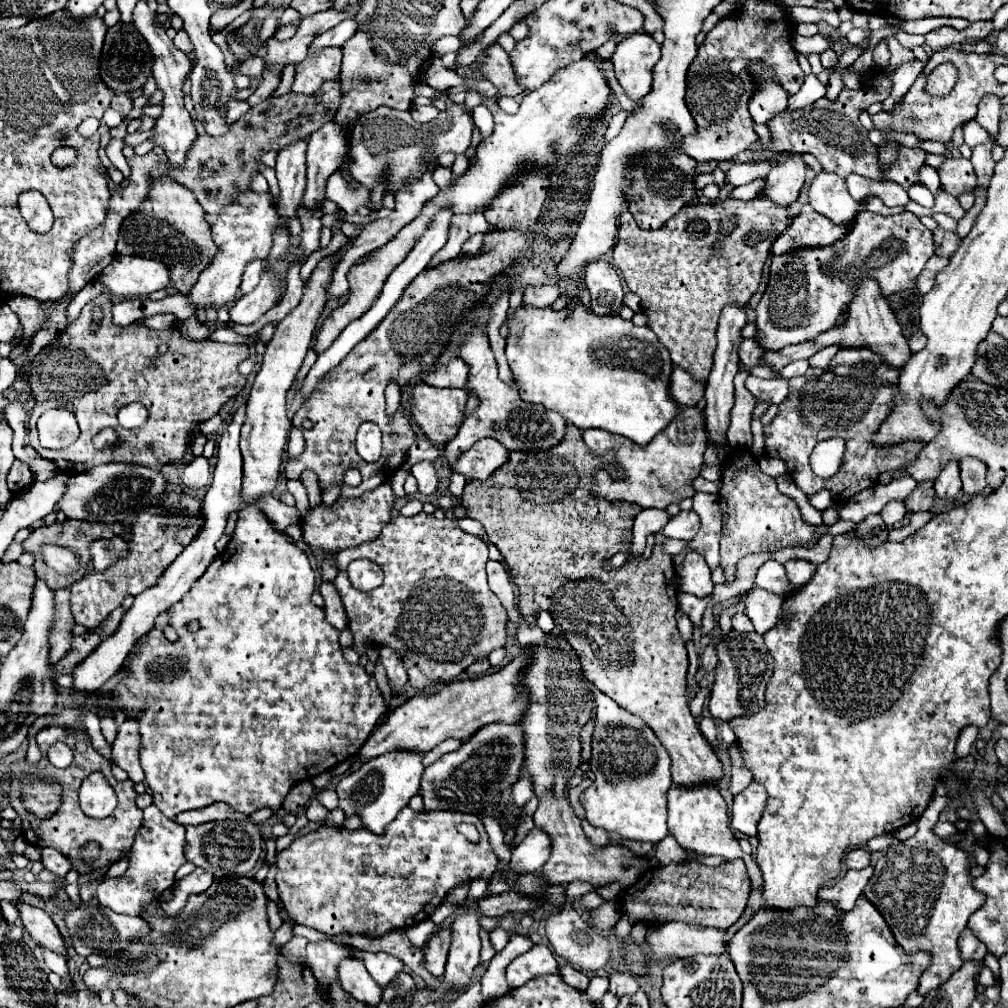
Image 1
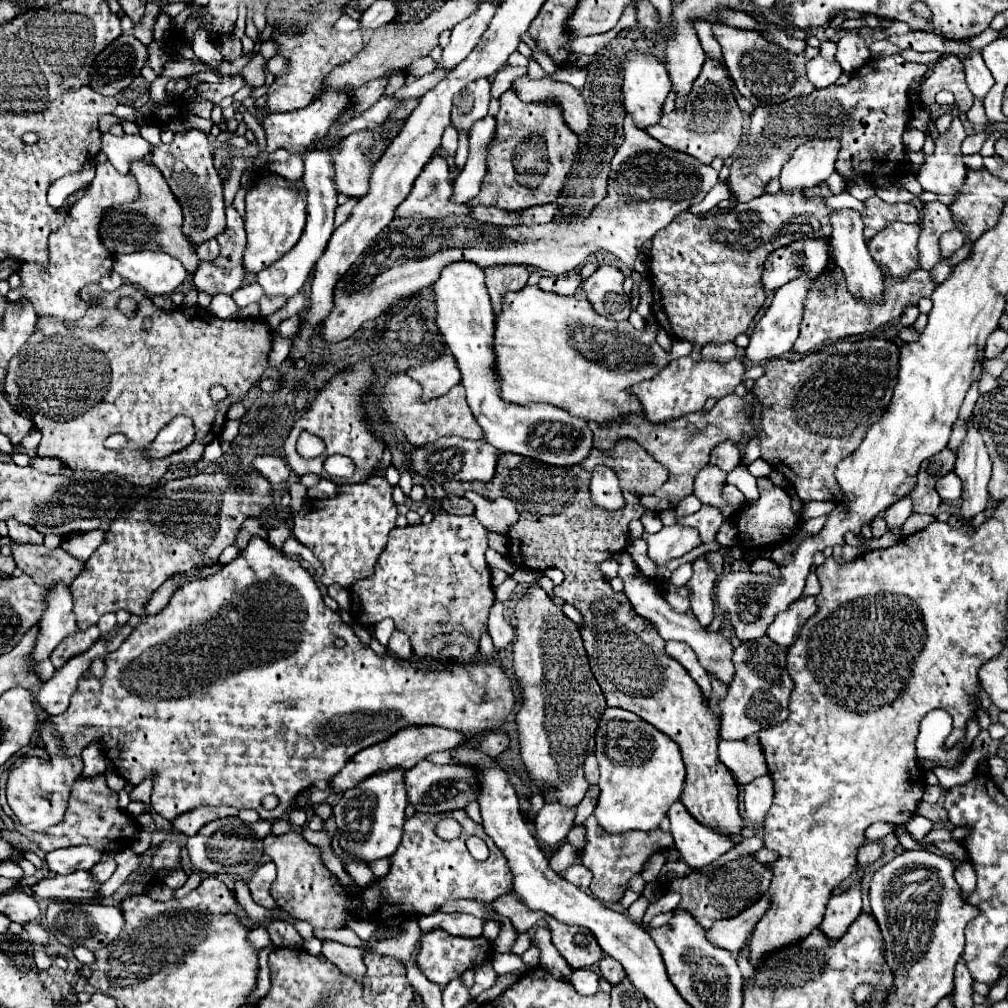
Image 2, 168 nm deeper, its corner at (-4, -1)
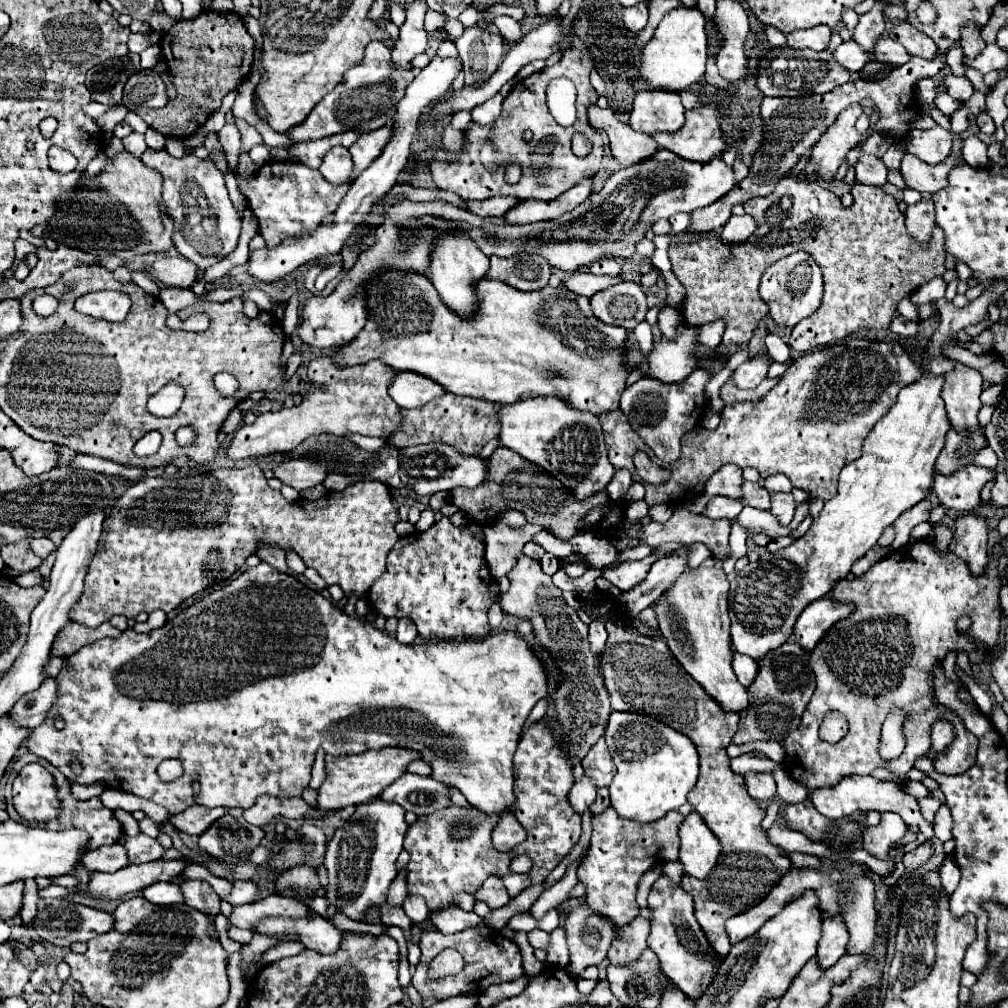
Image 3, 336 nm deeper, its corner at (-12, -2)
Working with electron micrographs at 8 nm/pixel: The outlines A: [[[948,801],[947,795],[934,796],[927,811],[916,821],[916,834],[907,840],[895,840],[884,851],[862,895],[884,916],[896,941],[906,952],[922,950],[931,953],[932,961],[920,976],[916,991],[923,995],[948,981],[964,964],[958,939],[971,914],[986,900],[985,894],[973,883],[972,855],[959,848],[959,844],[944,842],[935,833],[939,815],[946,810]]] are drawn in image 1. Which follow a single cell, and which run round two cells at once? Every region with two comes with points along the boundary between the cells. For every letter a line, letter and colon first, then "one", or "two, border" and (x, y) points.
A: one

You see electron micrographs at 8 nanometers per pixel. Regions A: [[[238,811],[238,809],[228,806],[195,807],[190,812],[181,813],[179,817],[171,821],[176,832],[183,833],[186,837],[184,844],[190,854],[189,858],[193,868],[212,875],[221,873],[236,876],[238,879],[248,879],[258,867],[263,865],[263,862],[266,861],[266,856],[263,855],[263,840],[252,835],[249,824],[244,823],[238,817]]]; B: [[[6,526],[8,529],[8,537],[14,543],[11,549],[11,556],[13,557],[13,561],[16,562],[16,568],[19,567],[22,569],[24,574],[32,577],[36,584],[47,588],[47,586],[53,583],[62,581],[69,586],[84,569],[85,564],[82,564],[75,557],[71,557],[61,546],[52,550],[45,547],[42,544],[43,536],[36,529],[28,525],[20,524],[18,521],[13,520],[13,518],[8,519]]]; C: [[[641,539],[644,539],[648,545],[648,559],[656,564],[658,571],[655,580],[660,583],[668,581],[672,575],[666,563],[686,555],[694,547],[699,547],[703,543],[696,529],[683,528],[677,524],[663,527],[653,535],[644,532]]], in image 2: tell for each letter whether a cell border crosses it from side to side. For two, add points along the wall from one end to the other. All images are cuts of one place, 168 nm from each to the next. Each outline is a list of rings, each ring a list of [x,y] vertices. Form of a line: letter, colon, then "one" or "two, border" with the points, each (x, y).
A: two, border (237, 816), (223, 816), (210, 820), (193, 835), (186, 837)
B: two, border (14, 544), (28, 543), (41, 544)
C: one

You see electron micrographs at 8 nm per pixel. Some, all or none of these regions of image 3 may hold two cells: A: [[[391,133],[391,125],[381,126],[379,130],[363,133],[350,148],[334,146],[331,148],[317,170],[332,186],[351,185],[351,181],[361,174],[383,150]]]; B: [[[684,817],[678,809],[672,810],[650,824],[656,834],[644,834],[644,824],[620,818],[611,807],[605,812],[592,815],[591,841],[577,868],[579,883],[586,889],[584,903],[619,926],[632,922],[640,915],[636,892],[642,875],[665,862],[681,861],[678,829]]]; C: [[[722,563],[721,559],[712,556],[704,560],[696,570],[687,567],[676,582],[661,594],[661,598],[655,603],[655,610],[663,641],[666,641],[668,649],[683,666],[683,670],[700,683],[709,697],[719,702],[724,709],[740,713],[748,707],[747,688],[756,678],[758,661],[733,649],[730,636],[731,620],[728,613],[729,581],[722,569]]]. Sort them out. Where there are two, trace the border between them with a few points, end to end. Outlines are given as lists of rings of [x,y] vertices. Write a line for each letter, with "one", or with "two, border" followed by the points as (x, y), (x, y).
A: two, border (349, 148), (348, 151), (352, 161), (352, 179)
B: one
C: two, border (733, 649), (730, 665), (735, 677), (746, 689)

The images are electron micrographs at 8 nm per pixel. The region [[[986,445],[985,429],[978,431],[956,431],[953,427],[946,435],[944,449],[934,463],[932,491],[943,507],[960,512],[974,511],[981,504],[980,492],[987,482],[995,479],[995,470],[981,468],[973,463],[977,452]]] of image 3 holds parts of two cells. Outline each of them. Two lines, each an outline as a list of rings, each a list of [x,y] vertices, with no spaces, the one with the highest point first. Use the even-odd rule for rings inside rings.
[[[952,427],[946,435],[944,449],[934,463],[934,472],[947,475],[973,464],[977,452],[985,445],[985,429],[968,432]]]
[[[973,463],[951,474],[935,473],[932,491],[943,507],[966,513],[981,504],[982,487],[993,479],[994,469],[981,468]]]

